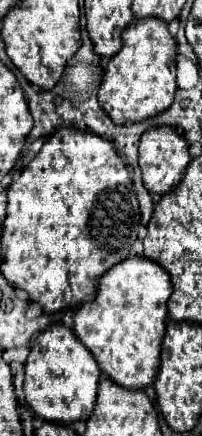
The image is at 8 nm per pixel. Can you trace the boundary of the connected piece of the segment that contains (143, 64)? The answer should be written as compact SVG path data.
M158 17L134 19L122 31L122 49L108 61L98 103L118 125L144 121L170 107L176 85L176 39L168 31L168 23Z

